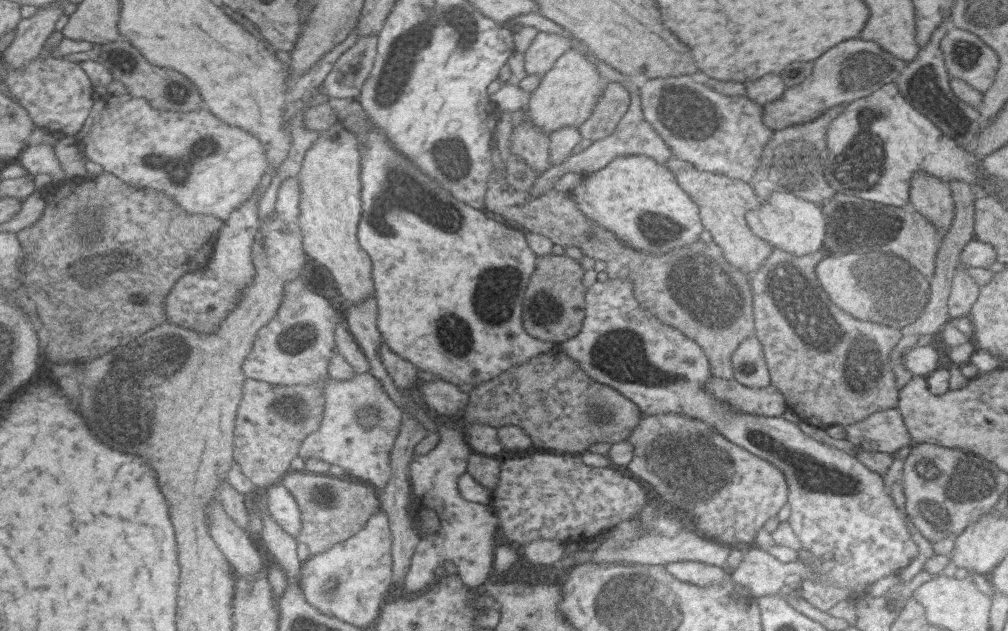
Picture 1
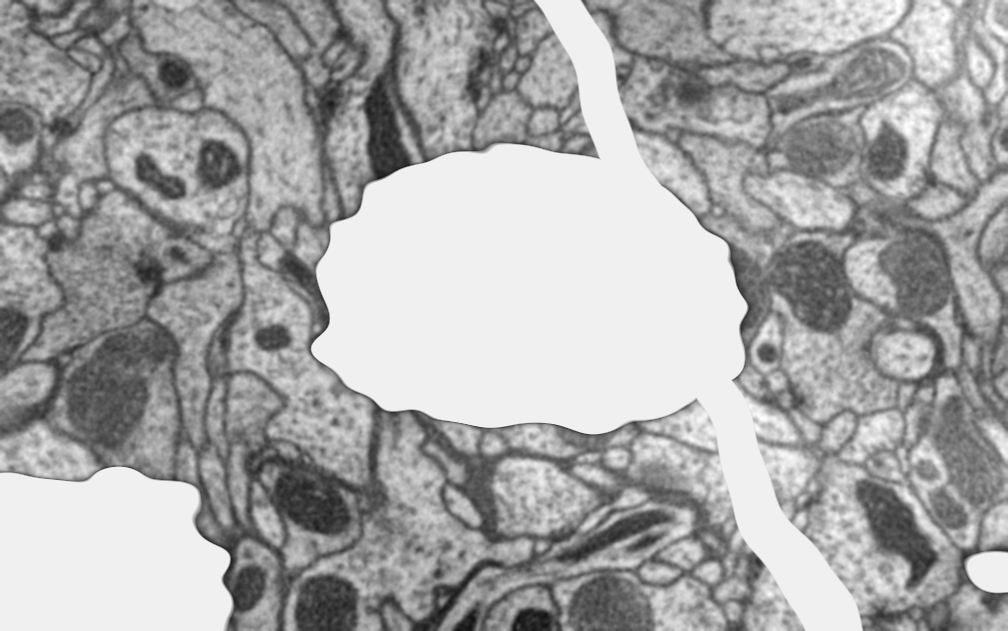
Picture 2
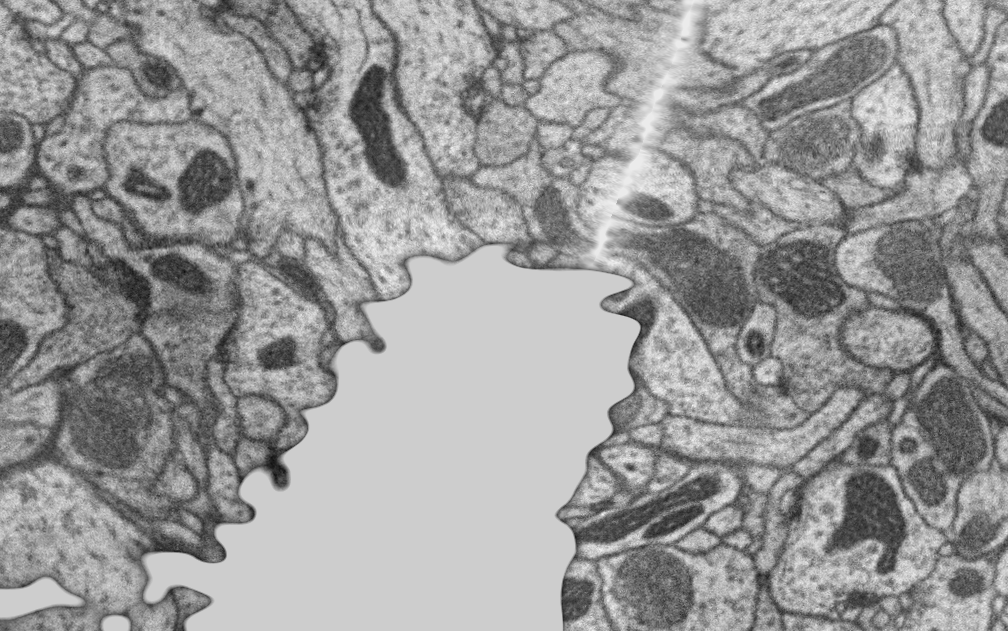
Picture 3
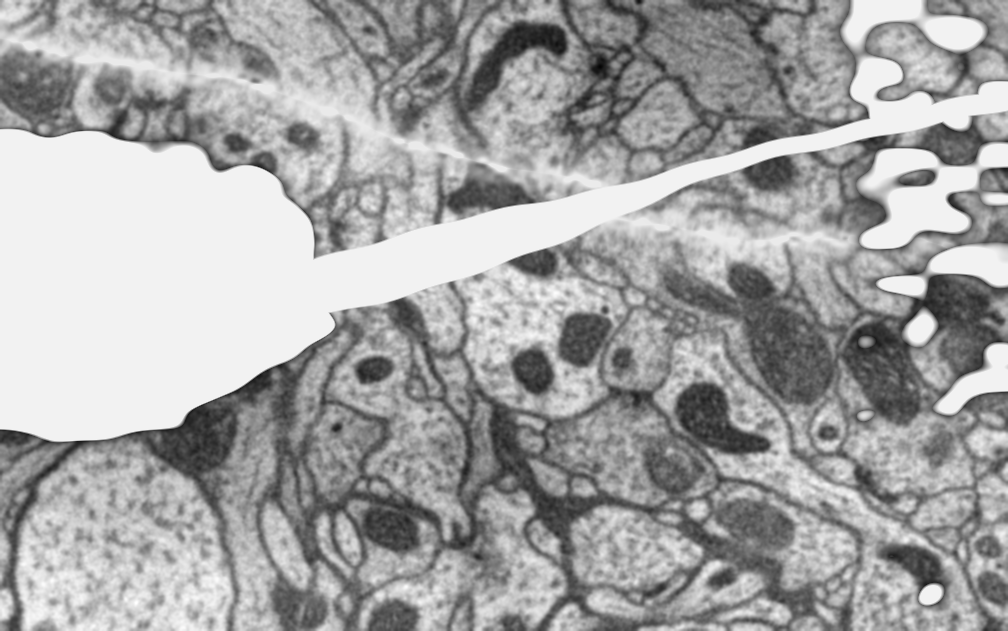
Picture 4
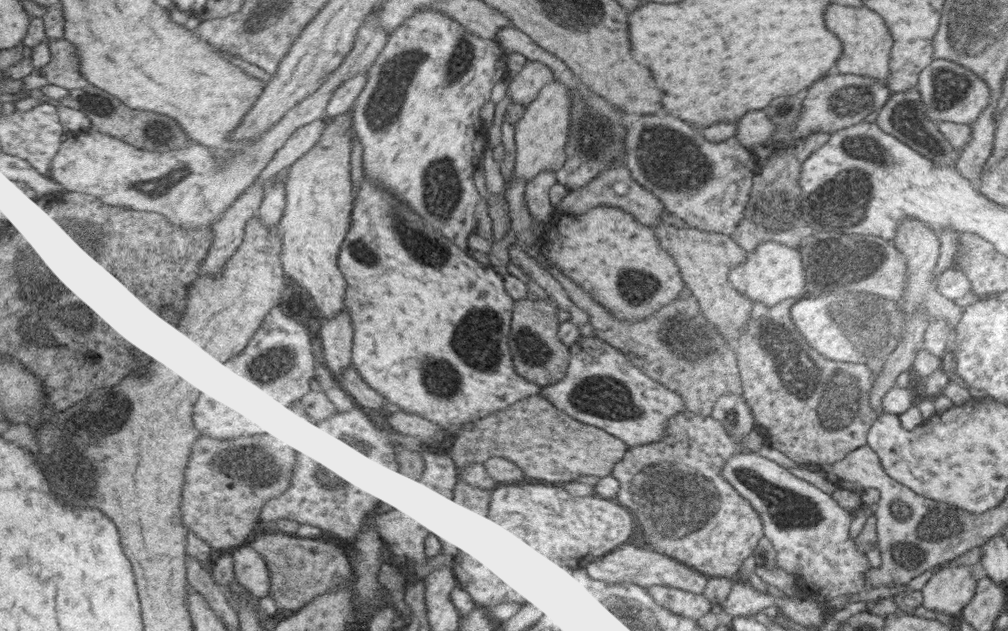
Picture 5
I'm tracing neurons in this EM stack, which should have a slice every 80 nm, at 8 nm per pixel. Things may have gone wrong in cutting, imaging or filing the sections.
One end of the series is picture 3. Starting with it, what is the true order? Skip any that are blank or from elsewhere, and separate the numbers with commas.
3, 2, 4, 1, 5

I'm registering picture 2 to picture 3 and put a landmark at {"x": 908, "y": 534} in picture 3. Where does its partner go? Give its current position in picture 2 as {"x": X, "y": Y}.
{"x": 935, "y": 553}

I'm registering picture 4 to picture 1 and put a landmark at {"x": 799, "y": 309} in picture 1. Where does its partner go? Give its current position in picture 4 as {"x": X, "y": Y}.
{"x": 882, "y": 385}

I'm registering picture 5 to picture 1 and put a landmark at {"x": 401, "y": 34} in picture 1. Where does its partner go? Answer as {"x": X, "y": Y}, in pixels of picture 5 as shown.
{"x": 401, "y": 46}

